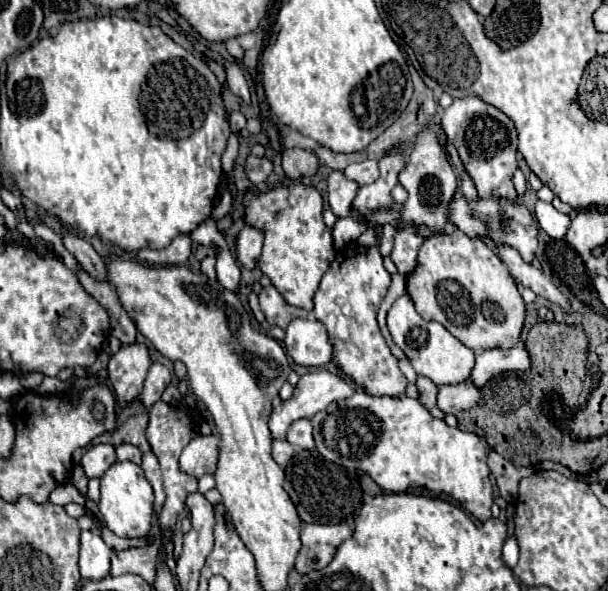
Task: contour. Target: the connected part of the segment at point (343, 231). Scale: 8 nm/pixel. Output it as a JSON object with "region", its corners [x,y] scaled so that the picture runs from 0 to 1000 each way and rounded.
{"region":[[[567,367],[567,371],[554,371],[554,381],[548,387],[548,408],[551,408],[551,418],[564,418],[567,411],[577,411],[577,408],[587,408],[594,394],[600,394],[600,381],[587,377],[581,367]]]}

